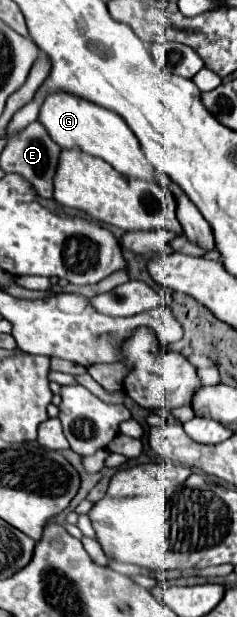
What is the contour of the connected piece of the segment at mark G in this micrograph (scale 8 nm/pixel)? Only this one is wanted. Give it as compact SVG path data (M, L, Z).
M52 92L40 104L38 122L46 128L48 136L60 148L76 146L82 152L106 160L114 170L122 172L124 176L154 182L152 164L144 160L144 154L140 152L140 144L136 144L136 136L132 136L132 130L128 128L128 124L124 124L124 120L120 120L120 116L116 116L116 112L108 112L106 108L100 108L98 104L92 104L70 92Z

